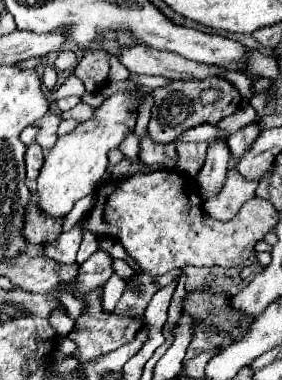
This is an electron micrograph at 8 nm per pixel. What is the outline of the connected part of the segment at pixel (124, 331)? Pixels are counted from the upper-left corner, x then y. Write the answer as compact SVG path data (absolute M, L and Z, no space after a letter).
M91 292L87 296L79 296L79 298L85 298L87 300L87 310L85 314L81 314L77 320L75 320L75 328L71 330L69 338L73 342L77 342L79 350L77 350L77 358L81 362L87 362L87 360L93 360L97 356L103 356L127 342L131 342L135 338L135 334L139 332L139 328L143 326L141 320L135 320L135 318L129 318L129 316L115 316L115 314L105 314L101 312L101 296L99 292Z

